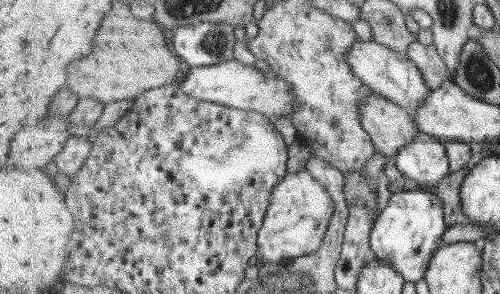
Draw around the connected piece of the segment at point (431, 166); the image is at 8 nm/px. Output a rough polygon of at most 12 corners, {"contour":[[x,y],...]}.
{"contour":[[423,132],[395,165],[431,190],[451,173],[445,142]]}

